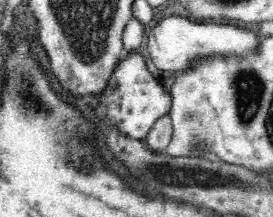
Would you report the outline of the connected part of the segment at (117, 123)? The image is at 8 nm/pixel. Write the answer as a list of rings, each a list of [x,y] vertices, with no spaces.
[[[123,49],[120,59],[118,59],[118,63],[114,67],[114,73],[108,79],[108,87],[100,92],[102,92],[100,107],[96,109],[98,121],[106,121],[110,128],[118,129],[116,132],[122,134],[122,137],[133,140],[146,139],[148,132],[151,130],[151,127],[154,127],[158,119],[169,115],[173,102],[171,92],[166,93],[166,89],[160,83],[160,79],[148,70],[144,57],[136,53],[135,49],[130,49],[130,51]]]

